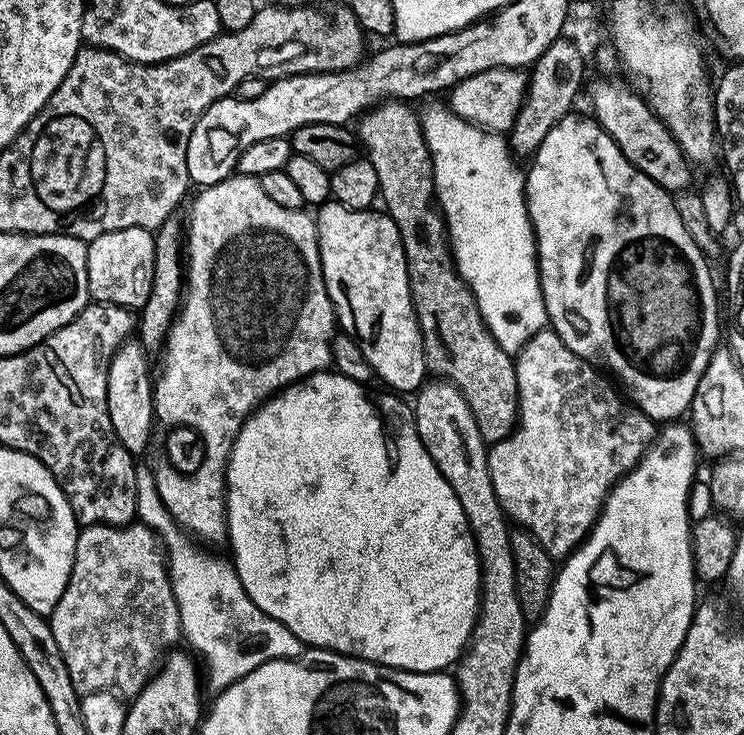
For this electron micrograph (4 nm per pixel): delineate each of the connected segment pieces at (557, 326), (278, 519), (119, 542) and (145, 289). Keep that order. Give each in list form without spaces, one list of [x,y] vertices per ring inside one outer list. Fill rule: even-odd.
[[[576,114],[562,117],[554,126],[554,130],[546,134],[536,155],[531,157],[532,169],[527,169],[524,182],[524,198],[528,202],[528,213],[536,235],[536,262],[540,269],[540,289],[548,311],[548,324],[551,331],[557,332],[562,342],[566,342],[566,346],[574,350],[574,354],[607,370],[621,385],[624,383],[632,391],[631,399],[636,407],[641,408],[652,421],[676,422],[683,417],[680,416],[683,412],[685,415],[691,409],[692,399],[698,390],[698,382],[702,382],[702,374],[706,374],[706,366],[721,343],[722,300],[721,297],[720,300],[716,297],[716,284],[712,281],[712,268],[708,265],[711,264],[709,257],[705,256],[698,242],[690,238],[686,226],[682,226],[682,218],[678,218],[675,199],[666,189],[658,186],[646,174],[642,174],[642,170],[635,168],[625,158],[622,150],[614,142],[614,138],[606,134],[606,130],[595,118],[587,119],[579,120]]]
[[[325,370],[315,372],[313,376],[300,383],[289,384],[286,388],[281,388],[274,396],[268,397],[255,412],[249,416],[248,421],[241,426],[238,438],[232,447],[232,453],[228,459],[228,482],[226,485],[226,499],[228,501],[228,539],[227,543],[232,544],[231,563],[234,565],[238,578],[250,594],[254,606],[262,610],[270,618],[282,622],[290,634],[294,634],[300,640],[301,645],[314,648],[329,648],[332,652],[340,652],[343,656],[356,656],[360,660],[369,660],[375,664],[384,664],[387,668],[401,668],[404,672],[438,672],[448,670],[459,661],[464,655],[464,649],[468,647],[472,639],[472,629],[476,627],[476,614],[480,611],[480,555],[476,552],[476,543],[472,537],[470,526],[466,522],[466,514],[462,510],[462,502],[450,490],[450,482],[442,478],[438,466],[430,458],[426,446],[422,446],[420,435],[416,429],[416,418],[411,407],[403,404],[401,397],[396,394],[388,394],[385,400],[371,400],[368,397],[369,389],[363,384],[354,382],[346,378],[341,372],[335,370]]]
[[[139,522],[123,526],[90,524],[81,527],[76,537],[72,578],[62,598],[58,598],[50,623],[77,693],[115,689],[121,697],[135,698],[165,653],[175,649],[179,645],[176,643],[182,640],[178,602],[168,577],[168,561],[160,537]]]
[[[123,228],[102,234],[88,244],[88,295],[101,304],[143,309],[154,282],[156,237],[146,228]]]

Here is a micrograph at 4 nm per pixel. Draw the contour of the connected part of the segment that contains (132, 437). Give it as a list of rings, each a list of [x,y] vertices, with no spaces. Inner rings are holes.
[[[129,338],[112,356],[108,367],[108,385],[106,386],[106,402],[110,410],[110,426],[114,426],[114,434],[118,442],[134,458],[148,448],[152,440],[152,424],[156,420],[156,407],[152,401],[154,387],[153,373],[148,373],[146,349],[139,339]]]

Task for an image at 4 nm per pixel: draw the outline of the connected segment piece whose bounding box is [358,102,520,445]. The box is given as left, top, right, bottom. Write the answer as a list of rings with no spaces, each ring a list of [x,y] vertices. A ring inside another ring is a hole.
[[[408,102],[377,104],[359,117],[358,140],[366,159],[378,170],[379,199],[383,211],[400,231],[408,263],[408,281],[416,321],[422,334],[424,363],[433,377],[449,380],[466,398],[489,445],[512,435],[518,427],[520,399],[516,361],[490,334],[472,293],[472,285],[460,277],[452,255],[448,225],[436,198],[432,155],[420,125],[417,109]]]

